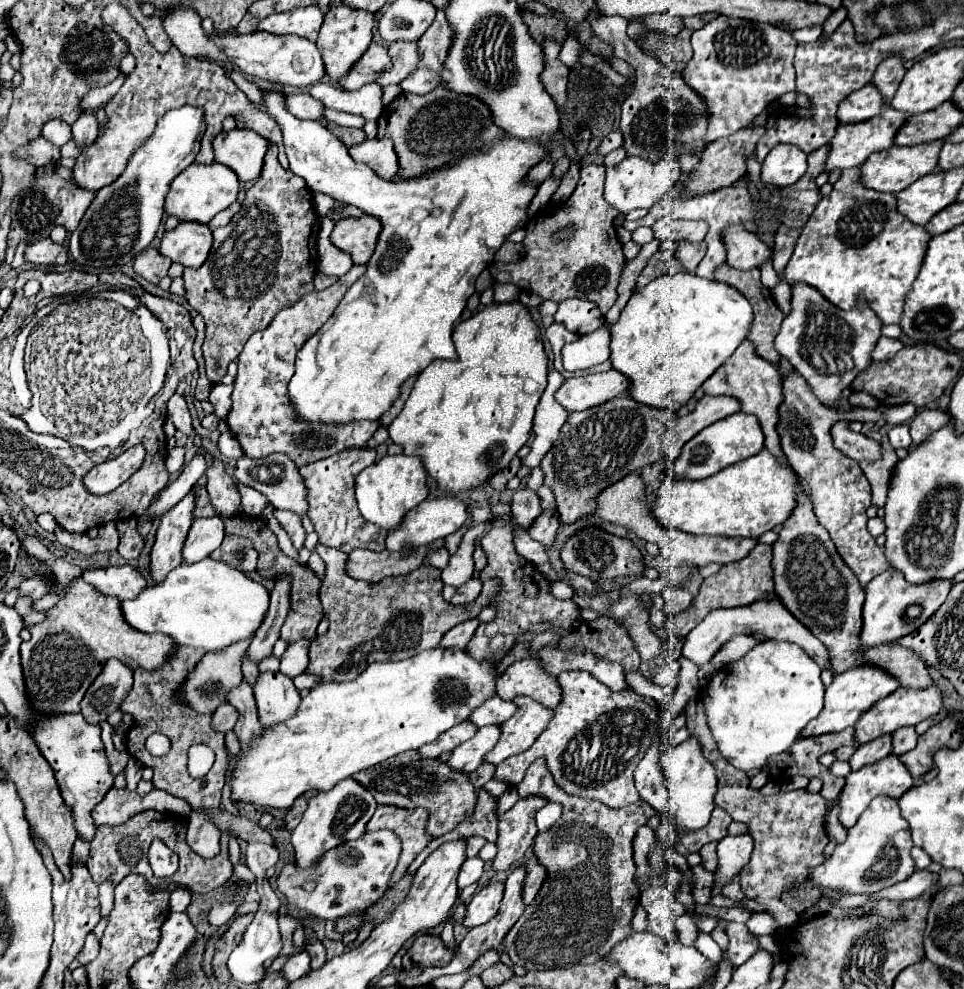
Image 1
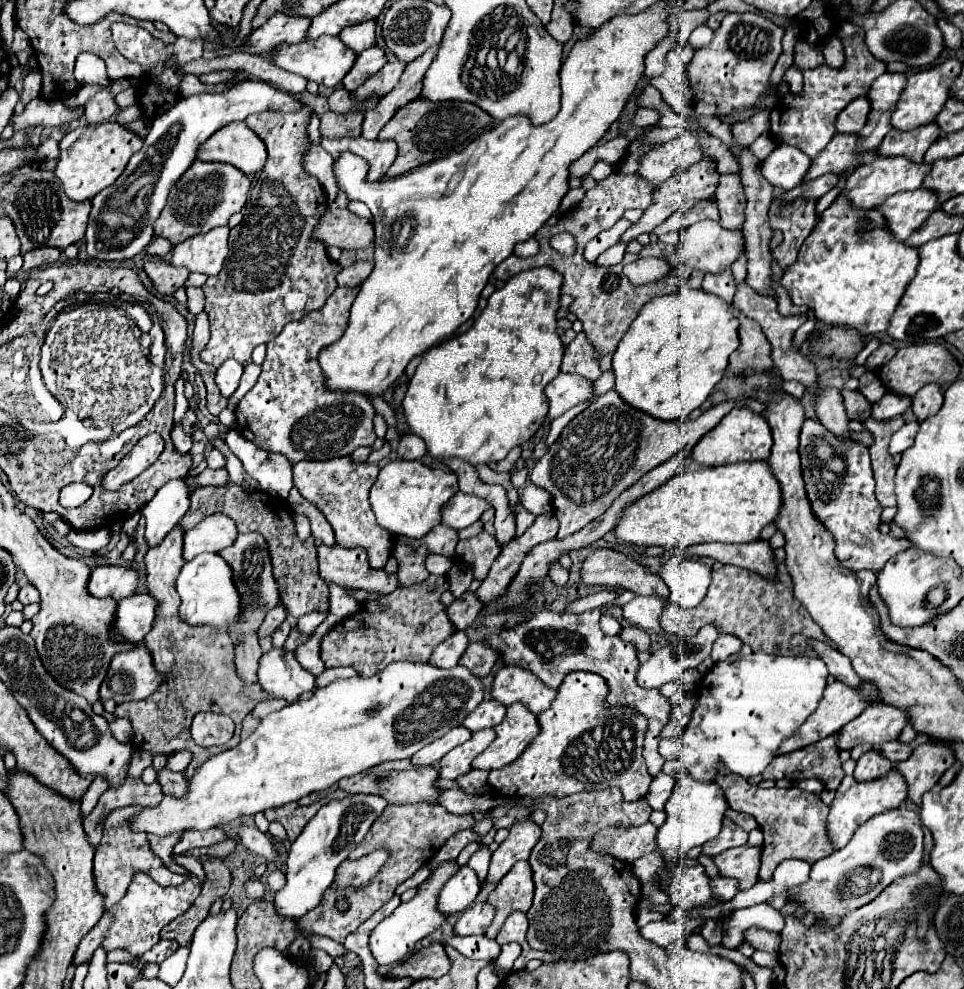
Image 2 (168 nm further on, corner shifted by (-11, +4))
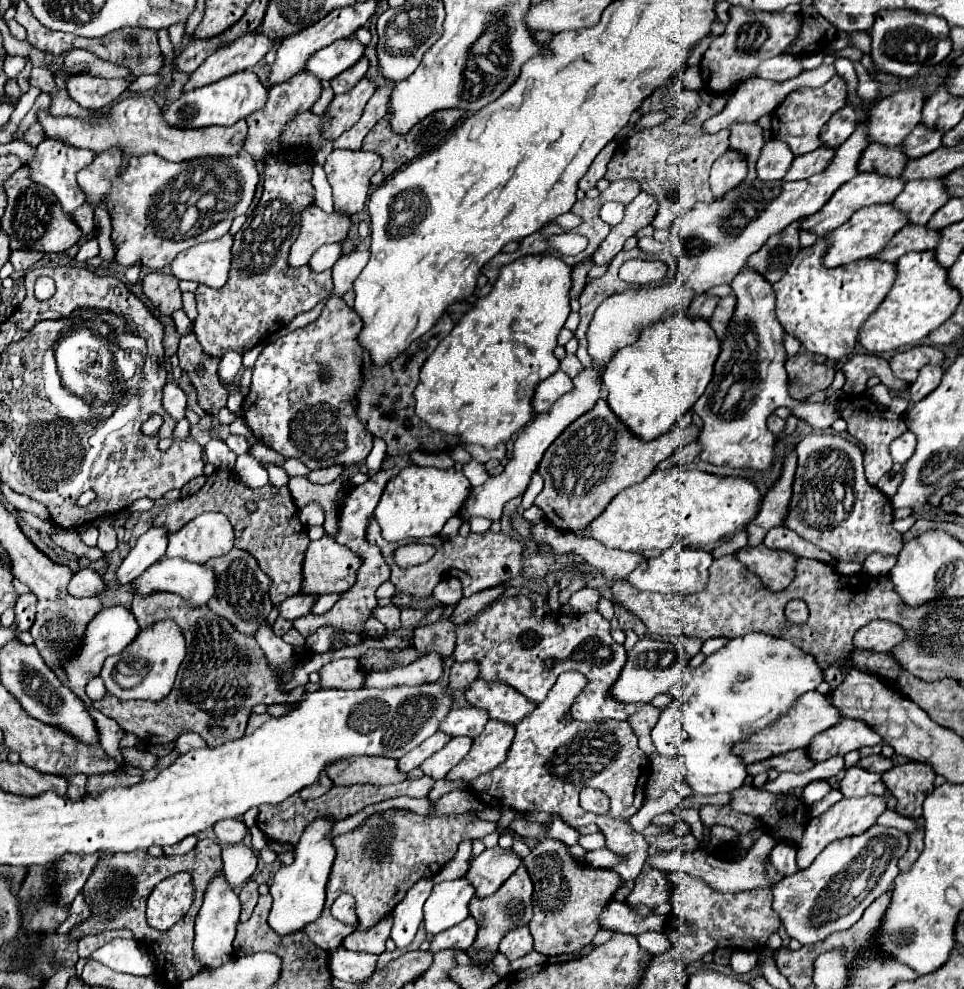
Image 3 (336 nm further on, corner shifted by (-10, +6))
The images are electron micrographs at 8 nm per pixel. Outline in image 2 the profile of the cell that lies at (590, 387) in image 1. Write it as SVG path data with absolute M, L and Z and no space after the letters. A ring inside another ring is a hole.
M559 373L545 387L545 395L549 397L549 417L557 419L567 409L587 401L593 395L591 387L593 387L593 383L585 381L585 377L581 377L581 375Z

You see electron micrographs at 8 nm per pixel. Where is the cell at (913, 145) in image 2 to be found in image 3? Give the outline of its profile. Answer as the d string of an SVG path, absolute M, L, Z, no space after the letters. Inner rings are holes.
M868 145L860 157L858 169L860 171L878 171L890 177L900 177L902 169L910 157L904 153L902 145L888 147L888 145Z

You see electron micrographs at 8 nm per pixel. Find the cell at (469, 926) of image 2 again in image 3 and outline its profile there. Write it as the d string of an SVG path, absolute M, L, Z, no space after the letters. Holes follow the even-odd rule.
M466 917L464 921L460 921L458 925L438 933L434 939L432 939L432 947L430 951L436 953L440 949L448 949L448 947L454 947L454 949L462 949L466 951L472 943L474 943L474 937L478 935L478 923L474 921L474 917Z

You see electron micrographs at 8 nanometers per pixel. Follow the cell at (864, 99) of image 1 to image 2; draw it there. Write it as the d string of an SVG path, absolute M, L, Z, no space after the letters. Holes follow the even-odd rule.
M859 97L855 101L851 101L843 111L841 115L837 115L837 121L835 121L835 131L837 133L859 133L863 123L867 123L867 111L871 107L867 105L867 99L865 97Z

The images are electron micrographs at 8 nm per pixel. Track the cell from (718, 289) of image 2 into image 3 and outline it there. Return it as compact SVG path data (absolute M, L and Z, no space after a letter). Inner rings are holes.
M700 293L692 301L692 305L688 309L688 317L692 317L692 319L696 319L696 317L704 317L704 319L712 317L714 305L718 305L718 301L720 301L720 297L710 297L708 293Z

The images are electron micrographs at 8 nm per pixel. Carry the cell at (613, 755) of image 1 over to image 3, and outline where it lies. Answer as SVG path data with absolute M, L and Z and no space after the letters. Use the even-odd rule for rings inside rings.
M566 671L558 677L548 697L516 725L516 737L508 751L508 759L496 769L470 781L470 789L488 807L502 805L516 811L546 811L560 813L564 823L580 829L596 823L606 835L606 847L610 851L628 855L616 871L626 879L634 881L648 857L648 843L644 837L624 821L634 815L644 803L644 789L648 781L648 757L638 747L638 737L628 721L604 719L594 723L566 721L572 703L578 693L586 687L586 677L582 673ZM582 787L594 787L606 791L610 797L610 817L602 817L584 811L579 805Z

